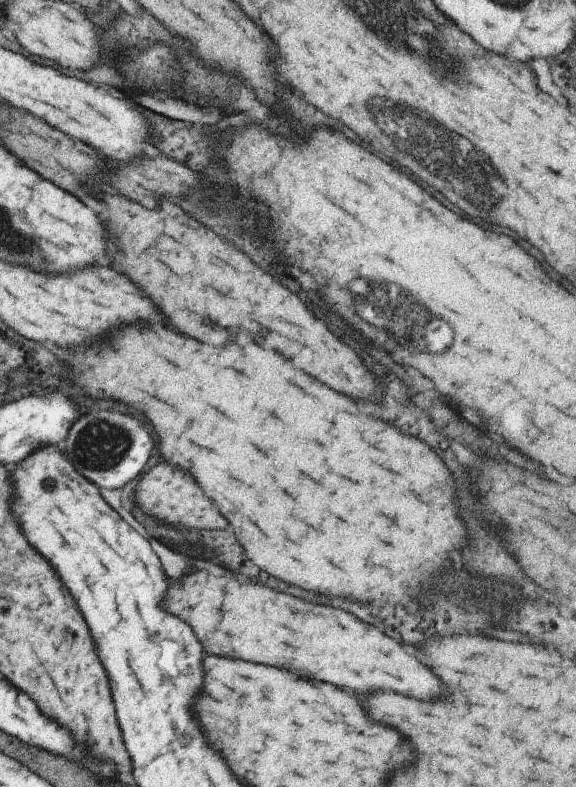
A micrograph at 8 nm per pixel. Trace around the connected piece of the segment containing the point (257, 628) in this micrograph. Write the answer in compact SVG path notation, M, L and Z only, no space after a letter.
M201 568L179 578L179 582L167 578L167 594L161 600L161 608L187 622L207 654L219 654L227 658L241 658L249 662L285 668L303 678L323 680L337 688L351 688L357 694L373 690L393 690L419 700L445 694L441 690L441 682L413 654L403 652L403 648L395 640L387 638L379 630L347 614L345 610L307 602L287 592L271 590L257 582L239 582L231 574L213 576Z

